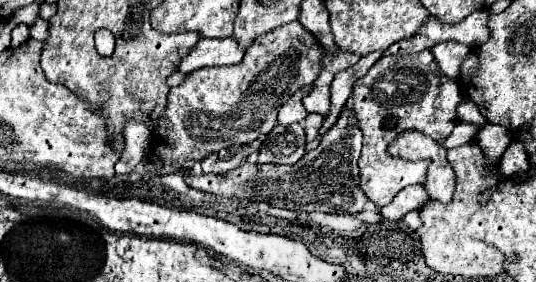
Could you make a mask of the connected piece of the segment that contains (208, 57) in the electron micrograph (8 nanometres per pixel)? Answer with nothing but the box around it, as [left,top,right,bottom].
[177,37,245,73]

